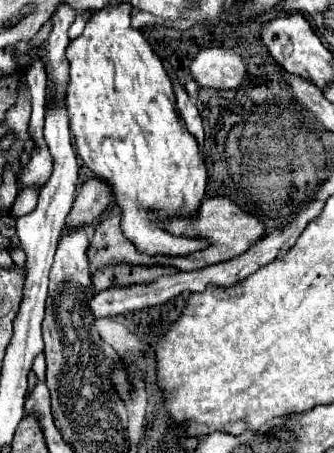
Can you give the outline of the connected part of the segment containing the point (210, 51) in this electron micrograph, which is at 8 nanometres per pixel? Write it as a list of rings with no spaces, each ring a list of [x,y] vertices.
[[[205,48],[191,62],[191,74],[201,86],[231,90],[237,88],[247,74],[245,60],[231,48]]]

